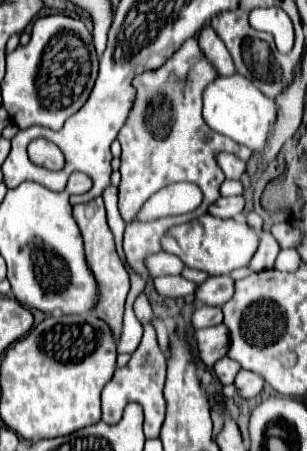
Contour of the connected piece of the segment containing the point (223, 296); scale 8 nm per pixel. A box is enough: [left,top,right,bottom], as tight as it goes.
[195,275,233,307]

